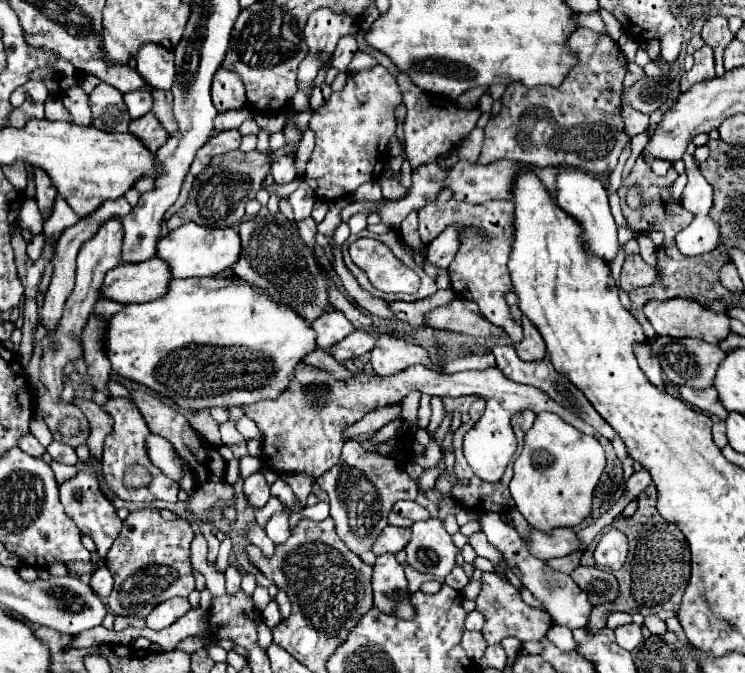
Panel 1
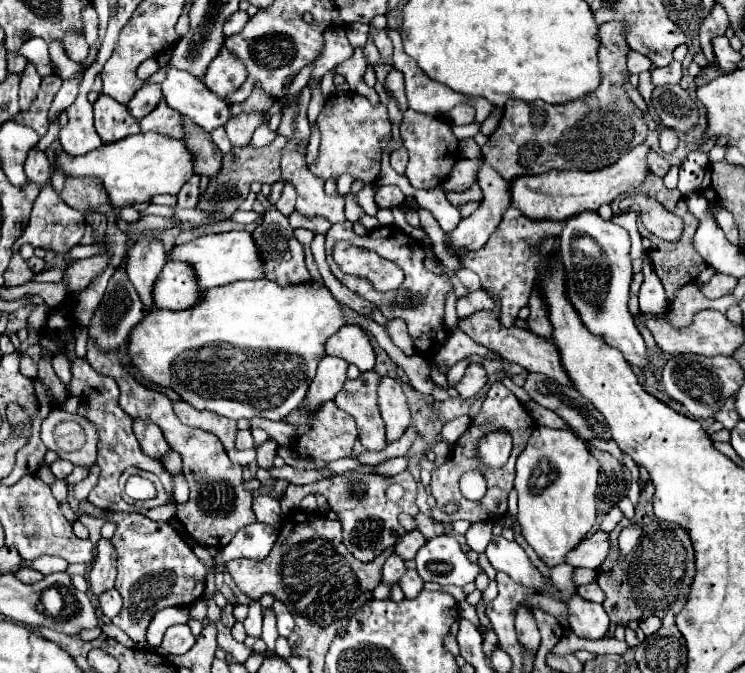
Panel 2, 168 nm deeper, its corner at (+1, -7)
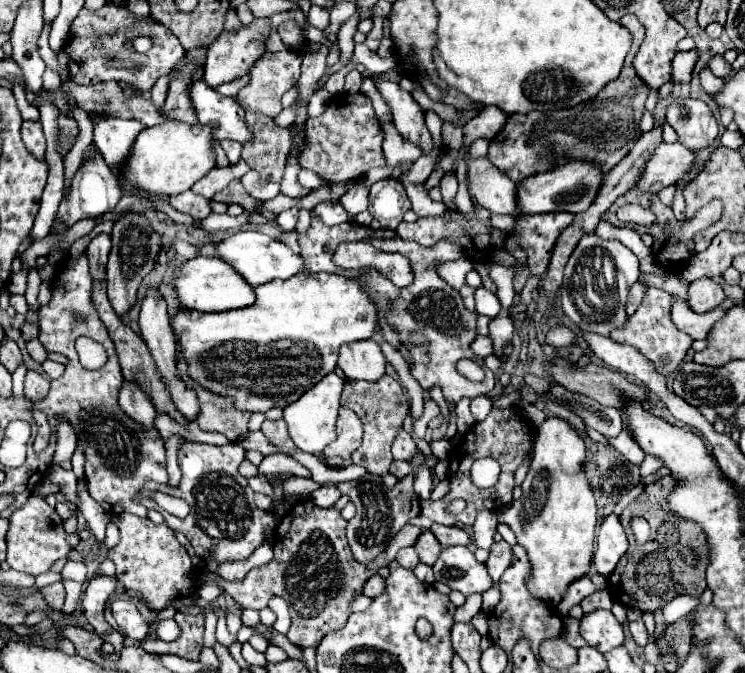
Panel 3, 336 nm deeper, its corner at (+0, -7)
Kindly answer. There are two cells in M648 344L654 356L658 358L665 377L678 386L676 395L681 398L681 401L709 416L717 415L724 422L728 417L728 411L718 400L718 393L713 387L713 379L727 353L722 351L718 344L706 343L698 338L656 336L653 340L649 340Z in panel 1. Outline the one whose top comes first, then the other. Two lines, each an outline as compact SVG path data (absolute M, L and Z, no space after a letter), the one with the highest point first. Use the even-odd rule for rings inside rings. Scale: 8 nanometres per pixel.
M656 336L653 340L649 340L648 344L654 356L658 358L659 365L668 381L677 386L686 385L696 389L713 386L715 373L727 355L718 347L718 344L706 343L698 338Z
M686 385L678 386L676 395L681 398L681 401L695 407L705 414L717 415L722 422L728 417L728 411L718 400L718 393L713 386L705 389L696 389Z

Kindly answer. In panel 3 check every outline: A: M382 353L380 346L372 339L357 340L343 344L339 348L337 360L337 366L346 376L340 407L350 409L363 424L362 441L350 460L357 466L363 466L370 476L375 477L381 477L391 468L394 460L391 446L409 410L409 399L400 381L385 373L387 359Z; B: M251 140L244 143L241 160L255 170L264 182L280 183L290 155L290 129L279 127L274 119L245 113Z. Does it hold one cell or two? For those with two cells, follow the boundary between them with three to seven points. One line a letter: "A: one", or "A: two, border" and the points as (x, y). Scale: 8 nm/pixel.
A: two, border (385, 373), (374, 380), (346, 379)
B: one

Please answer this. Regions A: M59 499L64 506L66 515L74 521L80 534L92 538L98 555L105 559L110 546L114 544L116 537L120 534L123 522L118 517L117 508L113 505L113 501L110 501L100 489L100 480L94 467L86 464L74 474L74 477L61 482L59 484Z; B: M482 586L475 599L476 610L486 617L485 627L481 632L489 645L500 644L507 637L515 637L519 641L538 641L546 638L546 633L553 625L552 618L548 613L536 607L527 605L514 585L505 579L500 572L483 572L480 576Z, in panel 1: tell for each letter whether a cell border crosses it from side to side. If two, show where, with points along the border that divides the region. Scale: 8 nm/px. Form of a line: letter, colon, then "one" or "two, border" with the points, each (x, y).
A: one
B: one

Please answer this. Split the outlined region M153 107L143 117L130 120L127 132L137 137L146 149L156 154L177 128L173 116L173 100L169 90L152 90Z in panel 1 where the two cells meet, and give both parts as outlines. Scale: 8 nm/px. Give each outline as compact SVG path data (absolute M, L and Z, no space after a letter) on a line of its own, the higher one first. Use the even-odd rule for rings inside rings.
M152 90L153 107L151 112L157 117L157 121L163 125L163 129L169 134L174 133L177 128L173 116L173 100L169 90Z
M152 112L145 113L138 119L130 120L127 132L137 137L153 154L156 154L158 149L166 144L169 136Z

